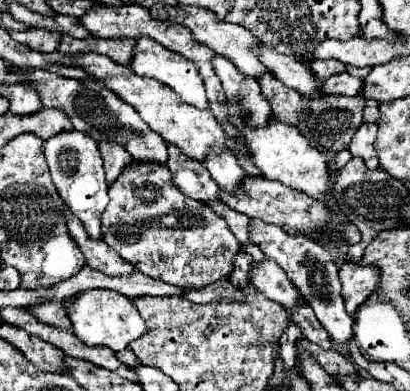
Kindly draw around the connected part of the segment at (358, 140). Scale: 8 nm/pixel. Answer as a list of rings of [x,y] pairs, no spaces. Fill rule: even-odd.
[[[363,124],[355,132],[351,146],[349,146],[351,154],[361,156],[371,170],[379,168],[379,160],[377,160],[377,152],[375,152],[375,136],[377,136],[377,124]]]

